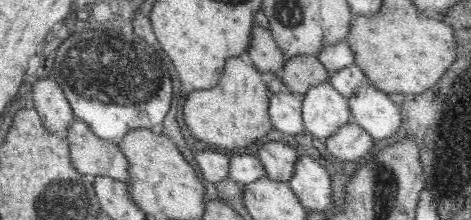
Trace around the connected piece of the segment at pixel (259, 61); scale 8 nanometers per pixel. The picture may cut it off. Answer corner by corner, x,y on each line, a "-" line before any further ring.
257,24
255,30
251,30
250,42
244,57
253,62
267,78
278,75
287,59
272,37
268,26
263,28
261,24

